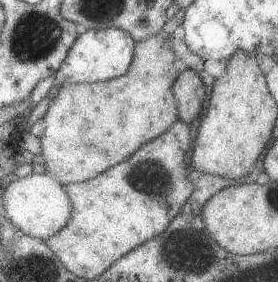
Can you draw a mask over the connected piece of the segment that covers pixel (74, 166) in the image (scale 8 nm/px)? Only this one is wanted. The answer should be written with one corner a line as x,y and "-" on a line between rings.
163,32
139,42
133,65
123,77
112,81
61,87
42,119
47,133
44,131
43,139
40,138
40,142
43,141
43,155
47,161
43,166
53,177
59,177
59,181
71,184
89,181
125,162
142,146
164,135
180,120
174,86
182,67
178,66
177,55
167,43
169,36
171,35

